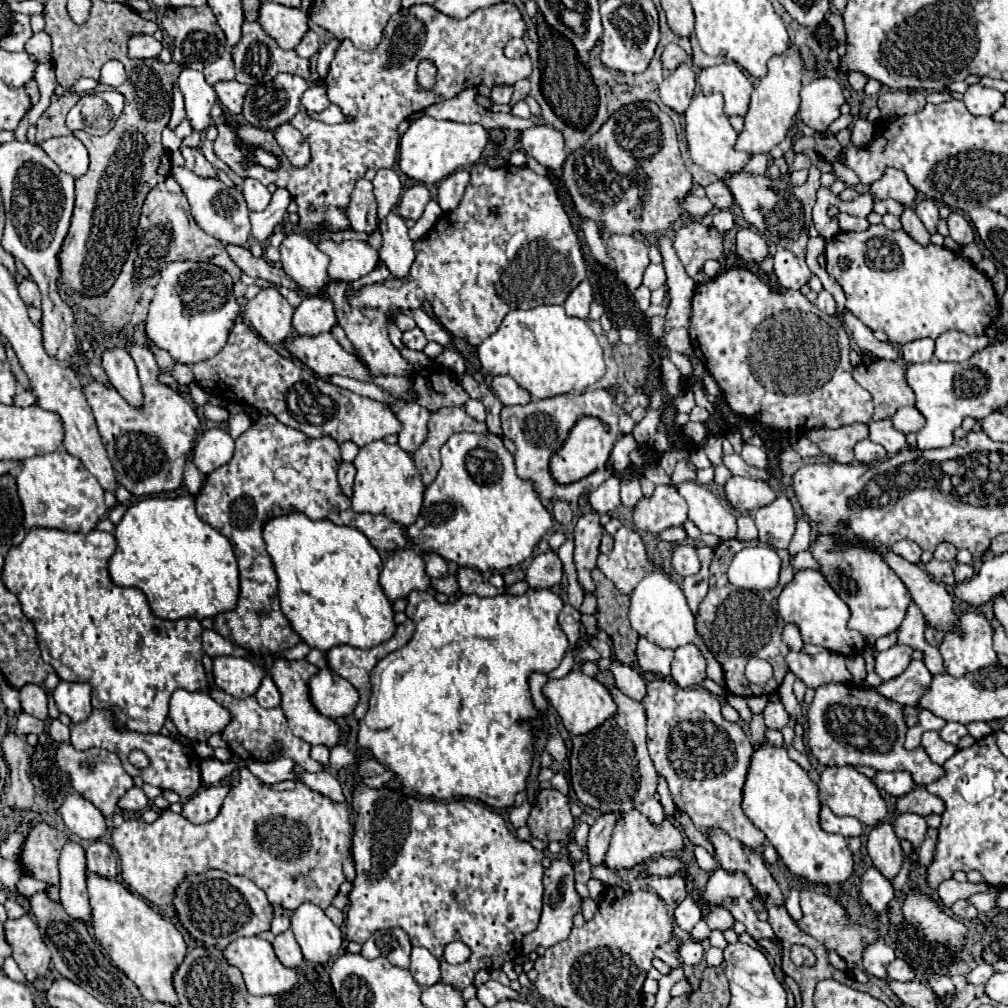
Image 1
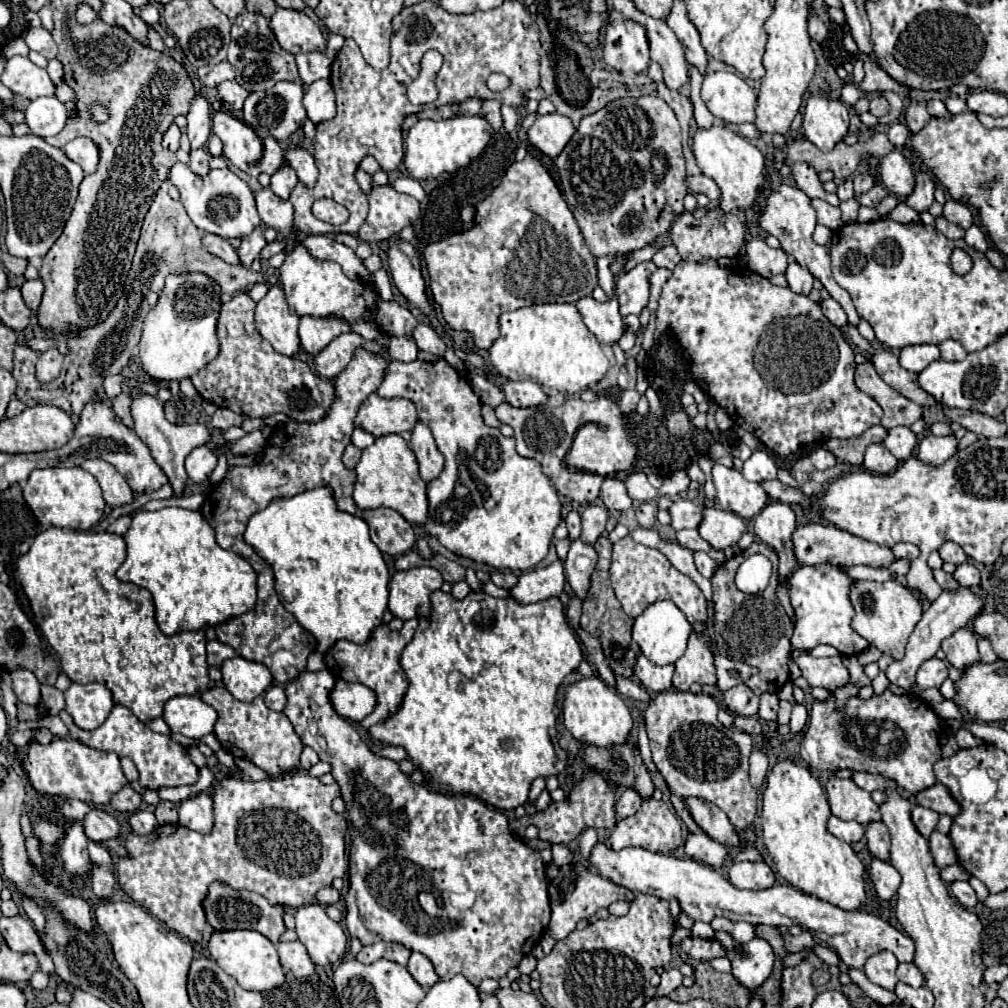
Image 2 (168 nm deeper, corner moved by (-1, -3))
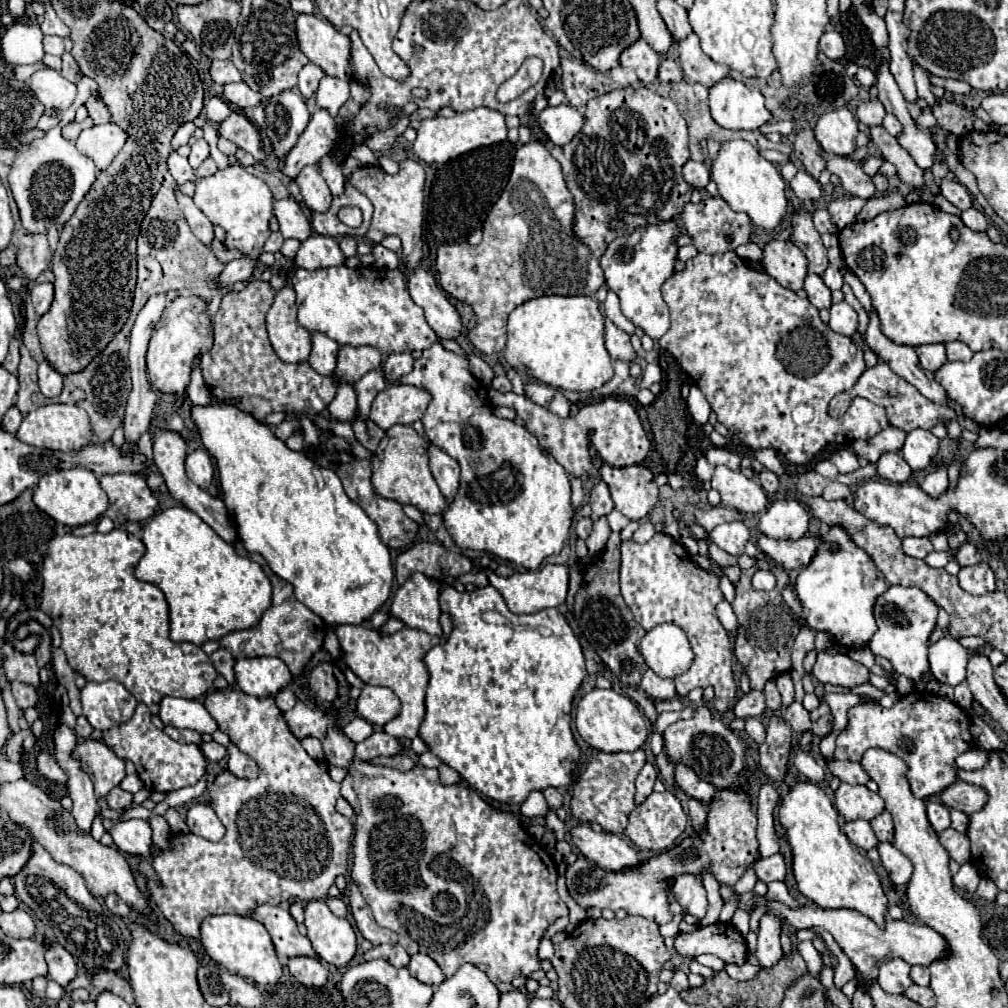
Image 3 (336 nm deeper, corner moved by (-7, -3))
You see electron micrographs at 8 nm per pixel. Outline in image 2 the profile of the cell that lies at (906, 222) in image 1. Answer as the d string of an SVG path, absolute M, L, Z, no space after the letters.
M899 201L899 205L881 219L891 219L891 221L899 221L899 223L917 223L919 213L915 209L911 209L911 207L907 207L903 201Z

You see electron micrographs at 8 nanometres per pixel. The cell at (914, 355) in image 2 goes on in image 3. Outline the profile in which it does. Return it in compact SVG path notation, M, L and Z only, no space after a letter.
M943 343L919 345L919 347L915 347L915 351L917 351L917 357L921 361L921 367L927 369L927 371L931 371L931 373L935 373L947 361L947 357L945 357L945 345Z

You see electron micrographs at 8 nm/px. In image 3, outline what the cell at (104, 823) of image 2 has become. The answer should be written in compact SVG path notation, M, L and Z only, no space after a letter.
M129 819L113 823L109 829L115 845L123 853L131 853L137 857L151 857L153 841L151 841L151 827L145 819Z

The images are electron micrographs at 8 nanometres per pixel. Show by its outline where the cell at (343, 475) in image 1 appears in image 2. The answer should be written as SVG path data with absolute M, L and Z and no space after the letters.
M349 443L349 445L345 447L345 453L343 453L343 463L345 463L345 467L347 467L347 469L355 469L359 457L361 457L361 449L355 447L353 443Z

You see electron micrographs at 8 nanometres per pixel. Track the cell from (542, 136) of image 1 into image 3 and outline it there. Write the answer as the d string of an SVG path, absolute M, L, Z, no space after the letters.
M571 105L547 107L539 113L537 121L543 133L549 137L549 141L553 141L553 145L557 147L567 145L583 127L581 111Z

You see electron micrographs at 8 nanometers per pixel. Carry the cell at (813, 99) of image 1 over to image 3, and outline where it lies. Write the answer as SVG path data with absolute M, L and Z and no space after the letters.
M847 107L827 111L815 121L815 139L827 153L851 155L857 133L857 121Z

